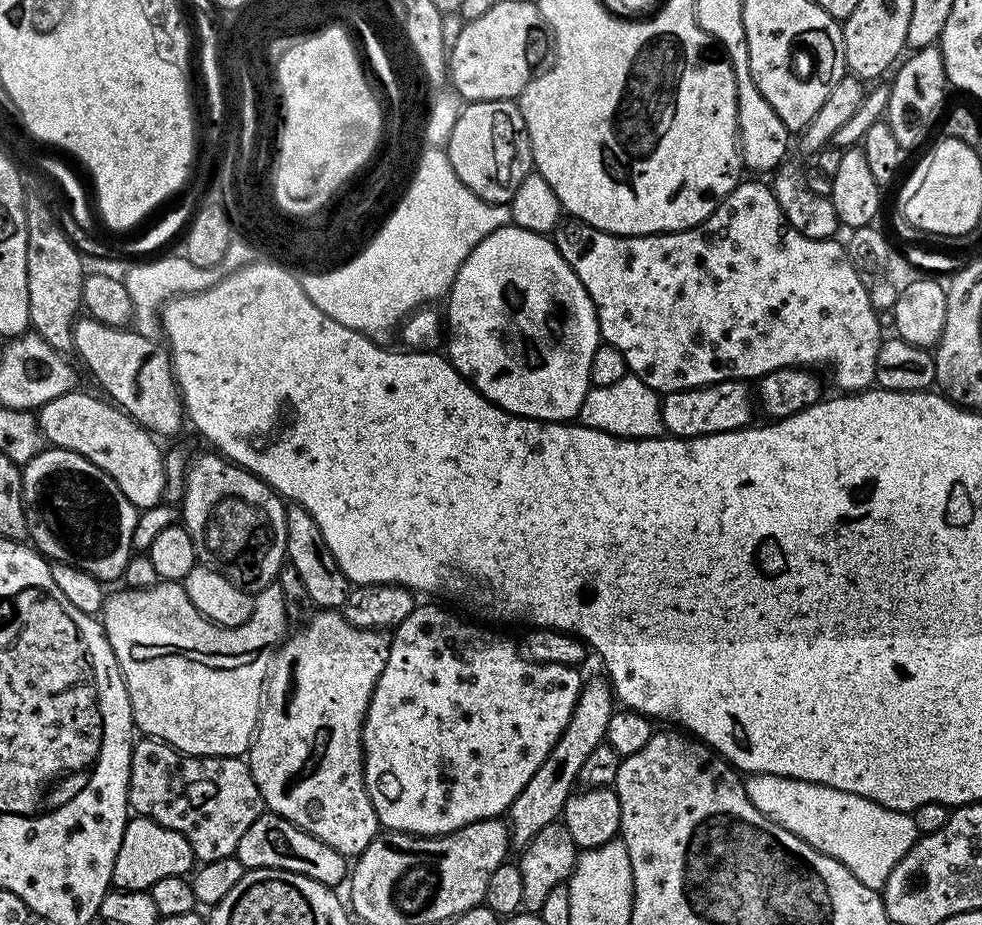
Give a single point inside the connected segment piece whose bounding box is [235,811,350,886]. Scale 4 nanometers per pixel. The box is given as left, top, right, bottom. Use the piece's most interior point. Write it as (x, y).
(273, 842)

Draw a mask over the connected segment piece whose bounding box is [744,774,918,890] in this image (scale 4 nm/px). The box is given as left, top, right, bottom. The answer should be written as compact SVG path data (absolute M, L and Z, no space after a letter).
M774 774L761 776L749 775L744 780L744 788L748 792L750 802L758 806L766 818L770 818L778 826L790 830L802 842L806 842L814 850L842 862L862 886L870 886L877 890L883 889L886 878L890 878L890 870L902 862L902 858L915 846L918 833L915 818L906 812L895 812L870 798L862 798L858 794L846 794L846 790L834 790L830 786L822 786L814 782L802 782L798 778L782 778Z

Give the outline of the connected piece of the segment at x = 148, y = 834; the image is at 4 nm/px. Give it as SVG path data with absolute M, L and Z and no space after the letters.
M133 815L122 834L122 846L118 846L118 858L114 858L112 888L125 892L146 892L161 878L188 876L194 868L190 842L178 830L170 830L145 816Z

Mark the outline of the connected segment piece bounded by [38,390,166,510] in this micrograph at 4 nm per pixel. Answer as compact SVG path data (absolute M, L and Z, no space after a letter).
M80 391L67 392L62 394L62 398L54 398L54 402L46 402L40 407L38 427L44 435L45 441L53 448L65 448L74 454L82 454L82 458L94 462L94 466L98 466L98 470L102 470L106 474L110 474L110 478L114 478L118 490L122 490L122 494L126 494L128 501L137 510L153 508L154 505L161 503L164 499L166 474L164 473L164 452L156 445L157 437L132 419L123 408L99 395L91 396L88 392Z

